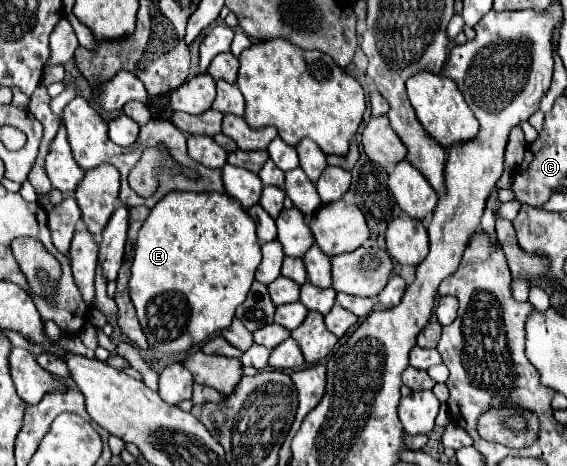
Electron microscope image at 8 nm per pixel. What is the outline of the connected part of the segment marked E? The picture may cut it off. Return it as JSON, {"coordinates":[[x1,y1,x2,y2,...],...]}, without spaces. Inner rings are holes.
{"coordinates":[[171,191,167,193,149,213,149,217,145,219,143,227,139,229,137,235,137,245,135,245,135,257,131,263,131,279,129,279,129,295,131,295,131,303,137,311,139,323,143,327,143,333,147,335,147,341,153,345,153,349,161,351,161,353,185,353,191,349,191,345,205,341,207,337,211,337,217,331,223,331,225,327,231,325,231,319,235,315,235,309,245,301,251,283,253,283,253,273,257,269,257,265,261,263,261,245,259,239,255,235,255,221,249,219,247,211,227,193,193,193,193,191]]}

